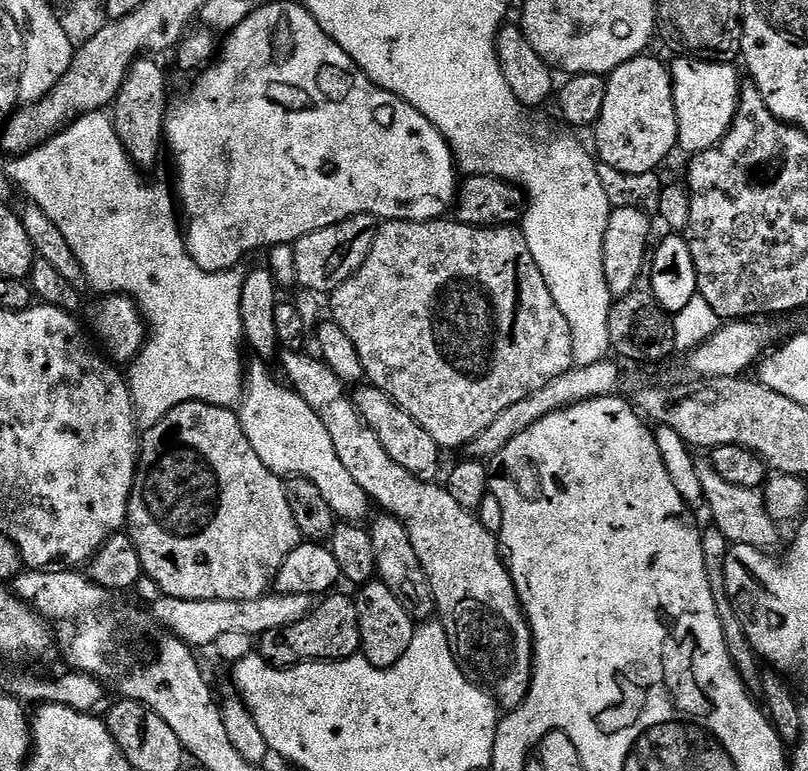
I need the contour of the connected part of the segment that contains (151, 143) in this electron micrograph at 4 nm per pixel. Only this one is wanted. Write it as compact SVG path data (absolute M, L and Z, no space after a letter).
M143 56L132 64L122 90L112 104L115 133L137 169L152 167L164 146L164 122L170 107L168 82L163 68L153 57Z

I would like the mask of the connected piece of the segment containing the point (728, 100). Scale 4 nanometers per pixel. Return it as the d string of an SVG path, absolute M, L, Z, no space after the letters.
M680 54L675 57L676 61L671 61L670 71L672 73L672 89L674 90L674 110L676 111L676 117L678 118L678 138L676 139L679 151L687 154L695 154L697 152L705 152L711 148L715 148L719 144L720 139L728 133L730 126L734 122L736 117L736 111L738 110L738 102L740 101L740 90L742 87L742 81L738 73L732 69L733 65L728 62L717 62L715 60L705 60L703 58L693 58L687 54Z

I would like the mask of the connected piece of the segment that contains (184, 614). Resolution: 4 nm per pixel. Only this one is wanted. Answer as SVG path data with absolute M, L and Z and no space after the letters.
M272 592L259 596L258 599L240 600L202 600L180 599L161 595L152 606L153 616L164 628L192 648L215 645L220 634L241 632L258 638L270 630L282 629L300 622L312 612L316 605L313 595L301 596L299 592Z

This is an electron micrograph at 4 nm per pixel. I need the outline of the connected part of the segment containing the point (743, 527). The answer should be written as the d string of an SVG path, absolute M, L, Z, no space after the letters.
M697 459L696 466L701 478L706 511L712 515L711 523L718 530L722 530L722 534L726 534L729 545L761 550L775 549L775 544L780 540L781 529L770 518L763 491L730 486L730 482L721 478L718 470L714 470L714 466L707 459Z

